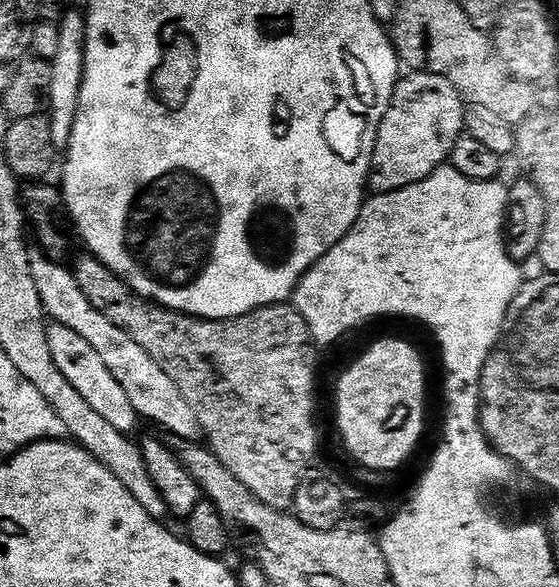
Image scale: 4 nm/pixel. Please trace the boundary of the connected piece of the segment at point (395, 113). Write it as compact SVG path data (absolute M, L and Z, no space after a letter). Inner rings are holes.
M414 71L397 79L392 100L378 129L367 186L375 194L389 195L421 183L439 167L445 166L452 158L454 141L465 134L465 114L463 97L446 77Z

